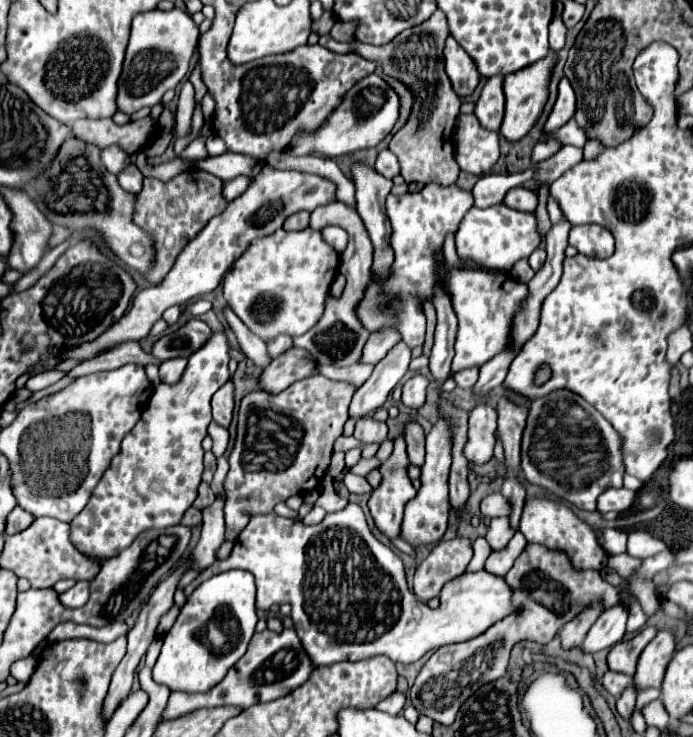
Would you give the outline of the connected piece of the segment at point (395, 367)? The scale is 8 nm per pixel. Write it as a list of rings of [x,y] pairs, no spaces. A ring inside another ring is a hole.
[[[406,343],[394,345],[388,355],[376,365],[372,377],[354,393],[350,403],[350,417],[362,419],[376,409],[380,409],[388,397],[388,393],[396,387],[396,383],[406,375],[410,363],[410,349]]]

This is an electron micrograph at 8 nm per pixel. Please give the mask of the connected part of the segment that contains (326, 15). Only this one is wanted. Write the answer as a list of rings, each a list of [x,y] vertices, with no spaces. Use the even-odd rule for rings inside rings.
[[[325,11],[318,21],[313,22],[312,31],[316,31],[319,36],[329,34],[334,23],[336,23],[334,14],[332,12]]]

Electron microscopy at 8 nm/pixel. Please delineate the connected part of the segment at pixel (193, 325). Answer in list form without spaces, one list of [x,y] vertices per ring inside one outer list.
[[[190,319],[186,325],[182,325],[182,329],[160,337],[152,347],[152,355],[160,361],[174,357],[188,359],[196,349],[200,349],[206,343],[208,337],[210,337],[210,327],[204,321]]]

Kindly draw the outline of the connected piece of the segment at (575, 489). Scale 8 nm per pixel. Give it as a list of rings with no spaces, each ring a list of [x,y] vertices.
[[[566,389],[532,401],[522,437],[520,467],[530,483],[586,511],[596,509],[596,499],[606,489],[622,487],[624,475],[620,439],[610,423],[580,395]]]

